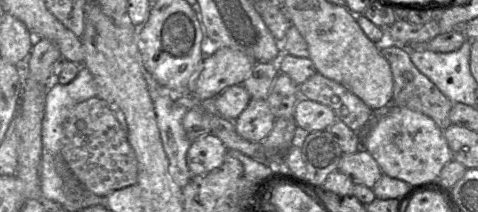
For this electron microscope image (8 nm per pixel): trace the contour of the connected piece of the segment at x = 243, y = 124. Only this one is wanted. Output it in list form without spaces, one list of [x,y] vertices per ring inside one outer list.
[[[265,99],[249,101],[243,112],[235,119],[237,133],[252,142],[262,142],[271,132],[276,117]]]

